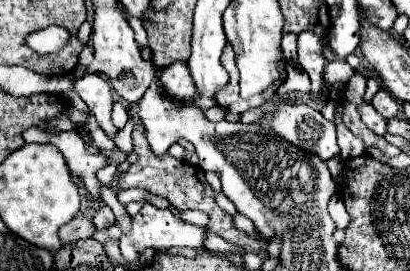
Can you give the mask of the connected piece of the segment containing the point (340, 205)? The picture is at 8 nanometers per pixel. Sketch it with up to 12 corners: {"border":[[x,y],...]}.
{"border":[[334,194],[328,210],[338,228],[350,220],[340,194]]}

